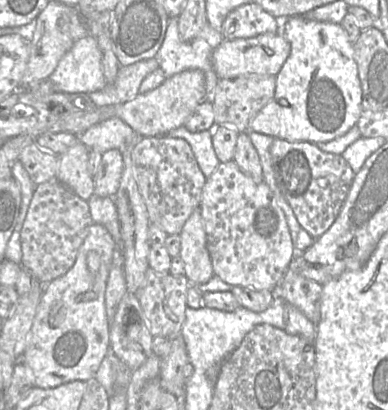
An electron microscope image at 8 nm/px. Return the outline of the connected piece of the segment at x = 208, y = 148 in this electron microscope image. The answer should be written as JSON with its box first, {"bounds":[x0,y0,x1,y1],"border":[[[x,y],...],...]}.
{"bounds":[165,126,219,178],"border":[[[184,126],[168,132],[165,136],[185,140],[191,147],[197,164],[206,178],[219,165],[219,160],[212,145],[212,131],[190,132]]]}

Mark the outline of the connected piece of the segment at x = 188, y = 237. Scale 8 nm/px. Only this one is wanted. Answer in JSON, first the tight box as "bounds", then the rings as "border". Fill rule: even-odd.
{"bounds":[179,207,214,284],"border":[[[199,207],[186,220],[179,236],[179,257],[183,261],[184,275],[190,284],[205,284],[214,276],[214,272]]]}

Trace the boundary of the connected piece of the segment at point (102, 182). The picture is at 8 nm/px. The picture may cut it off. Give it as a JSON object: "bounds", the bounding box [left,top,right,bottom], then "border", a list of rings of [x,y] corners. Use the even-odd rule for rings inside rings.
{"bounds":[94,149,123,198],"border":[[[111,149],[104,152],[94,178],[94,194],[100,197],[113,198],[119,189],[123,168],[121,150]]]}

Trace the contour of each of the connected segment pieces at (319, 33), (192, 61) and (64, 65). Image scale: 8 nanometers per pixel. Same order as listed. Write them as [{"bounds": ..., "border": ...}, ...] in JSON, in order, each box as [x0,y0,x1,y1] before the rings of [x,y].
[{"bounds":[249,15,362,142],"border":[[[295,15],[281,20],[281,34],[291,46],[289,57],[276,75],[273,98],[251,121],[249,131],[290,142],[328,142],[344,135],[362,114],[362,89],[354,46],[341,24],[322,22]]]},{"bounds":[155,17,222,103],"border":[[[172,17],[169,18],[165,38],[155,57],[166,77],[171,77],[184,70],[198,69],[202,71],[205,76],[205,100],[212,103],[215,87],[219,79],[213,67],[212,54],[222,40],[222,32],[206,23],[194,39],[182,41],[179,36],[178,17]]]},{"bounds":[49,35,107,94],"border":[[[87,35],[74,42],[49,77],[54,92],[90,94],[102,90],[107,82],[97,40]]]}]

